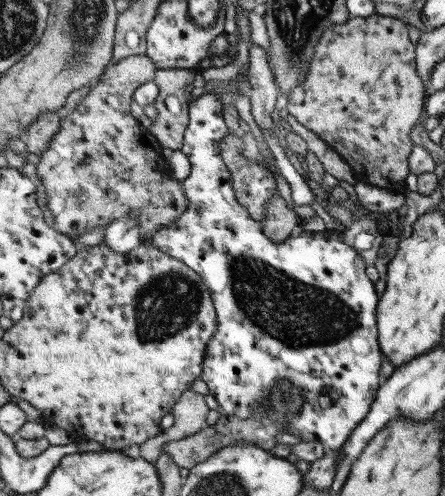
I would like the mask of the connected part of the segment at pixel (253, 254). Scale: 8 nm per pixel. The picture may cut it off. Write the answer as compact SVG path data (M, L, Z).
M211 90L189 103L187 108L188 124L184 129L182 146L180 146L179 150L186 156L186 160L190 164L188 176L181 181L186 210L174 220L174 226L157 228L151 234L151 240L148 244L157 248L160 252L183 262L201 278L202 285L208 289L216 315L216 330L208 339L207 347L204 351L201 380L206 383L208 392L214 396L218 410L223 414L233 414L238 418L250 418L253 412L261 412L263 406L267 406L267 396L269 394L266 392L269 392L269 388L272 388L279 378L285 378L293 386L297 386L301 396L303 396L300 410L297 413L292 413L292 416L287 418L283 426L285 432L299 436L301 443L310 443L311 440L317 440L325 450L336 451L336 449L344 446L343 443L346 442L352 429L366 416L371 402L374 400L376 389L379 387L378 372L380 370L381 354L376 340L375 319L375 306L379 299L379 289L377 288L379 287L372 286L372 282L364 274L365 262L363 258L357 253L356 249L348 246L343 239L340 239L338 233L329 233L329 230L320 232L301 231L277 243L264 235L258 222L254 222L248 216L248 212L244 212L244 207L238 204L235 194L232 192L232 188L230 188L228 170L226 170L226 166L222 162L222 158L220 158L220 148L218 148L221 138L224 138L224 135L227 134L226 125L224 125L221 114L225 108L226 101L226 96L216 95Z

